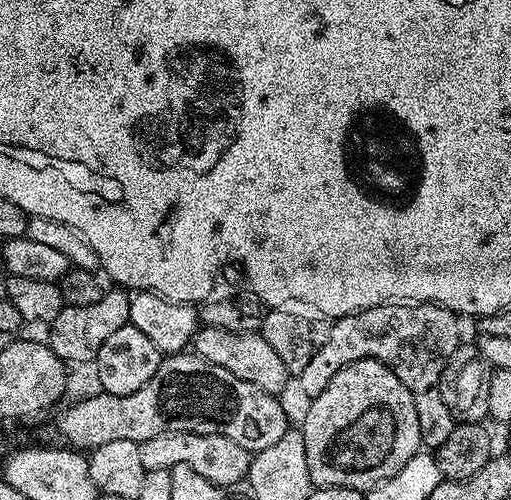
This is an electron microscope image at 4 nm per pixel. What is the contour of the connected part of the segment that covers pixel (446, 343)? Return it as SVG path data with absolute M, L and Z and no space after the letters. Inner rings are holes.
M388 303L361 309L331 321L331 330L321 343L317 355L309 359L305 371L297 374L299 389L307 399L321 395L329 387L329 379L354 361L373 359L388 365L409 387L413 403L417 407L417 419L421 423L423 445L434 451L449 439L456 427L456 419L445 407L439 390L439 380L445 371L445 363L461 348L459 341L460 318L440 305L430 303Z

